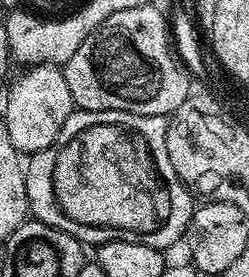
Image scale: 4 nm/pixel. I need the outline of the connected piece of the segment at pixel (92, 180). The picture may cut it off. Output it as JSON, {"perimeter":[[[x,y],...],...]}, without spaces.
{"perimeter":[[[75,108],[68,119],[64,119],[64,127],[60,127],[60,135],[52,144],[25,162],[28,203],[33,220],[73,233],[74,238],[86,247],[103,245],[108,235],[116,241],[135,241],[163,251],[169,250],[169,245],[177,241],[179,244],[190,216],[194,214],[196,201],[176,175],[172,159],[168,159],[167,124],[166,117],[156,115]]]}

